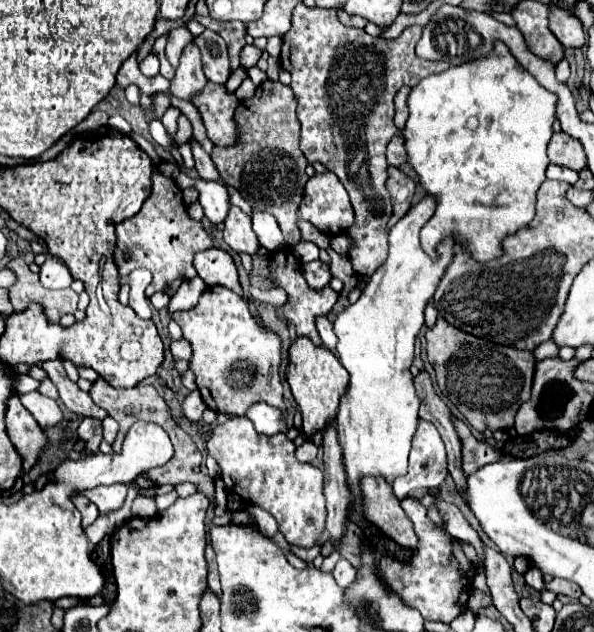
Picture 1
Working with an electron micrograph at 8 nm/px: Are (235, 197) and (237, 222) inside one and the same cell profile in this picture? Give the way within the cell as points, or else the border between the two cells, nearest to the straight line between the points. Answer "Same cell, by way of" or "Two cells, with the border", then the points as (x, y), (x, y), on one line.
Two cells, with the border (231, 205), (239, 207), (241, 211), (249, 215), (249, 217), (251, 217)

